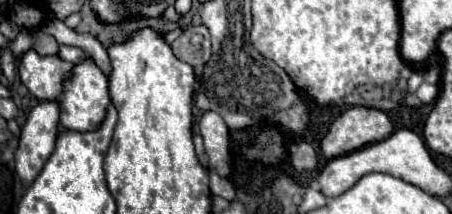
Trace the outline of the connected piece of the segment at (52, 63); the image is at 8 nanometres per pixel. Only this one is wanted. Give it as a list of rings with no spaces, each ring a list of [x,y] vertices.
[[[34,49],[26,51],[18,75],[28,91],[40,101],[54,101],[62,95],[62,85],[72,71],[72,63],[60,59],[58,55],[38,55]]]

